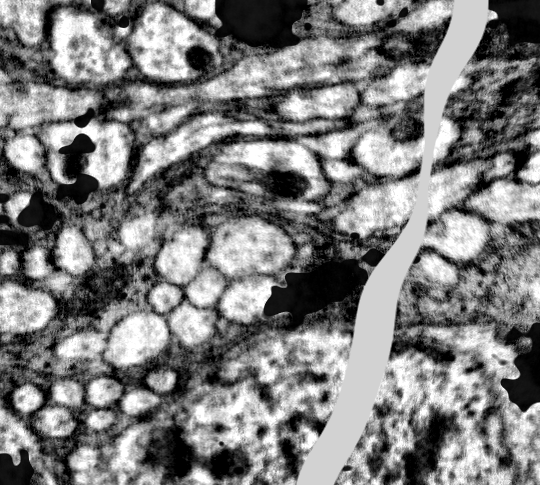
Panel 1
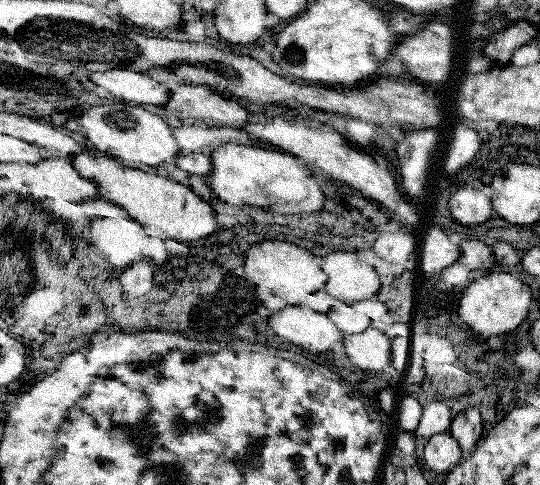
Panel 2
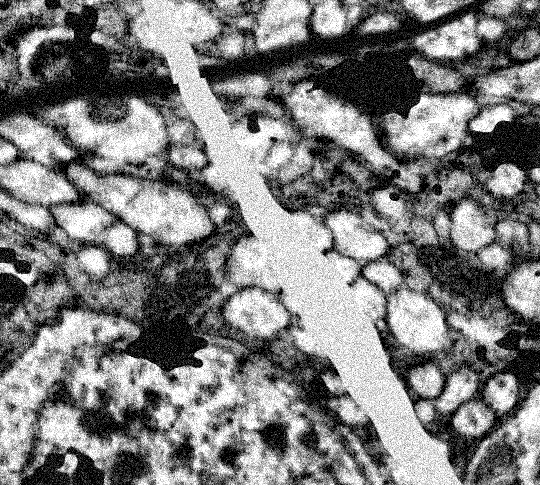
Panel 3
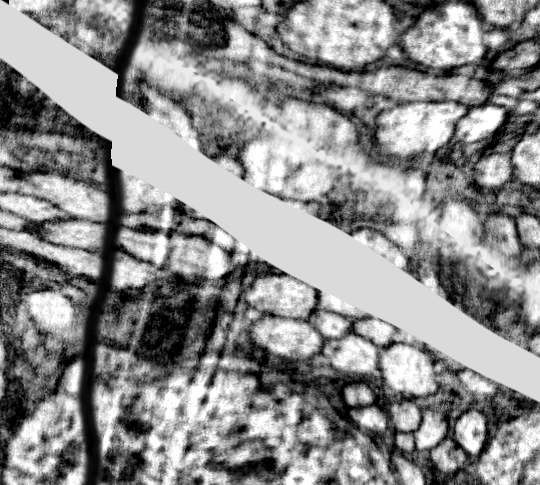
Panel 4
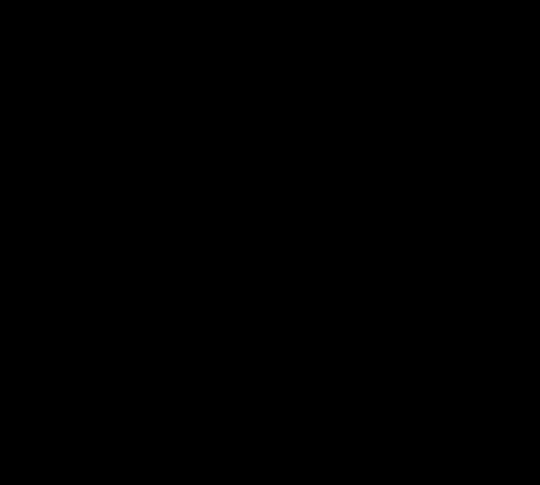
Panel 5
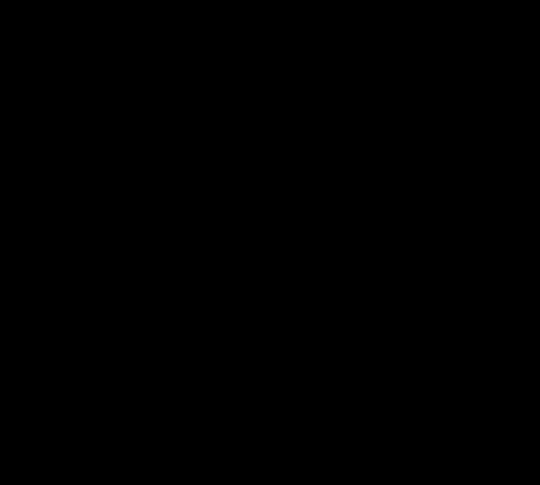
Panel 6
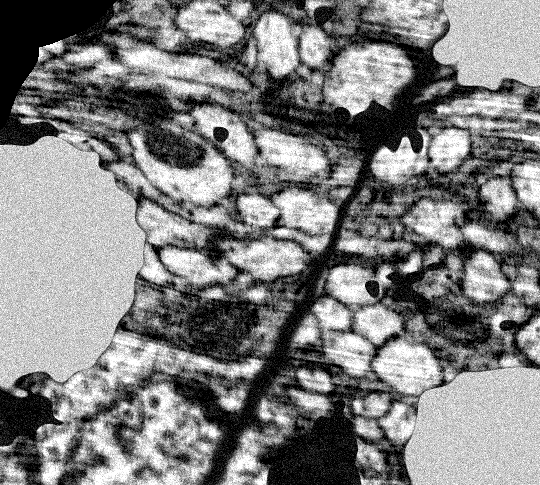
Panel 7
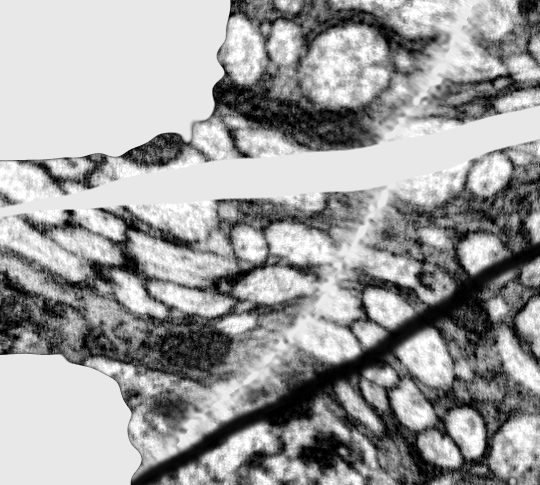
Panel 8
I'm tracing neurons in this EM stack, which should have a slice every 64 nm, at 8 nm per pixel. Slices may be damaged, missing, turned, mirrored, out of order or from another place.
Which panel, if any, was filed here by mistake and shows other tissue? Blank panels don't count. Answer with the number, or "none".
none

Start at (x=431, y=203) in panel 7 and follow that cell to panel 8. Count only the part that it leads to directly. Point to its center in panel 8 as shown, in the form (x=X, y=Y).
(x=484, y=259)

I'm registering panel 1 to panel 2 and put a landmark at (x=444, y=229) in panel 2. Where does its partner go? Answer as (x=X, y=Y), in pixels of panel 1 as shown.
(x=53, y=236)

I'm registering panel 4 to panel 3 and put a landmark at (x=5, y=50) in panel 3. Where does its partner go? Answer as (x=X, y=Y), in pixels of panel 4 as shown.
(x=47, y=0)

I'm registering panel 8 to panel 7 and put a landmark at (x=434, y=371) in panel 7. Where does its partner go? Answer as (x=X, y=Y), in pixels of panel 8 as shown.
(x=439, y=354)

